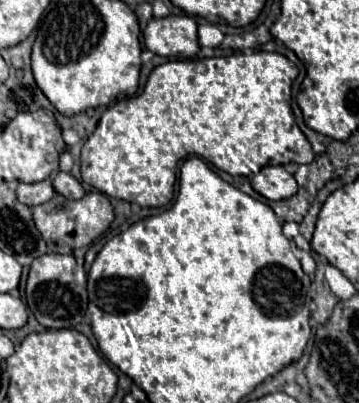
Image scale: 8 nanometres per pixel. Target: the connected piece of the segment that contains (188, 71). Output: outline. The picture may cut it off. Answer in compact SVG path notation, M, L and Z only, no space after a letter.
M254 50L251 54L245 55L243 52L235 52L230 56L211 57L211 59L169 59L163 65L155 67L147 79L147 85L143 89L143 93L139 97L131 97L125 101L119 101L111 107L107 107L107 111L101 115L97 129L91 133L91 137L85 141L83 149L81 149L81 177L87 185L99 189L101 193L113 197L113 199L123 199L129 203L137 203L141 207L163 207L173 199L173 187L177 181L178 163L187 158L187 155L197 155L203 157L205 161L213 163L217 169L229 173L229 175L255 175L259 173L265 165L287 165L287 163L311 163L313 161L313 149L311 143L307 141L307 137L301 133L301 129L295 123L293 111L291 109L291 101L299 92L294 89L294 80L298 78L299 69L293 65L287 57L279 53L265 53L262 50Z

